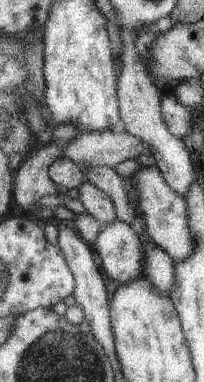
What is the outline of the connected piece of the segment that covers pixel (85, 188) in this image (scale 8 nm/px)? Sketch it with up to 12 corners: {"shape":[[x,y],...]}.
{"shape":[[89,182],[78,187],[83,209],[99,223],[116,220],[109,196]]}

